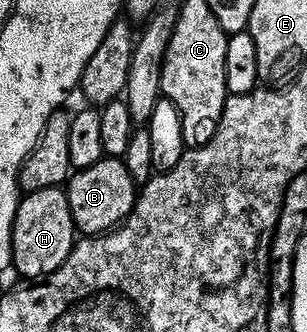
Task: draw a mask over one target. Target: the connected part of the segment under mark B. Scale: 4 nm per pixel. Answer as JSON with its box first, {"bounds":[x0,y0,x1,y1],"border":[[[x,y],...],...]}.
{"bounds":[64,157,138,235],"border":[[[100,157],[91,167],[76,170],[64,186],[67,203],[71,207],[73,228],[81,235],[100,235],[120,226],[133,212],[138,186],[131,179],[120,157]]]}

